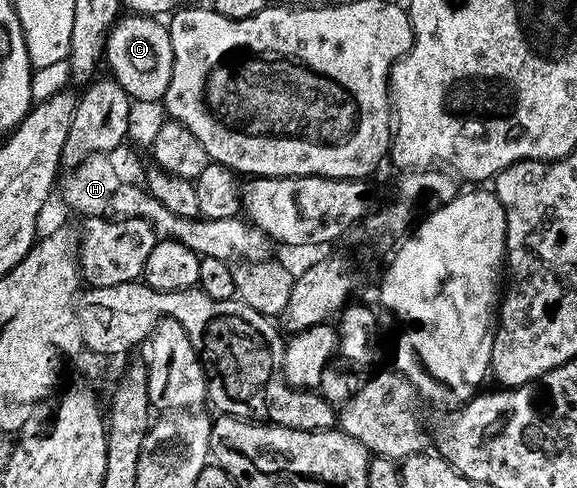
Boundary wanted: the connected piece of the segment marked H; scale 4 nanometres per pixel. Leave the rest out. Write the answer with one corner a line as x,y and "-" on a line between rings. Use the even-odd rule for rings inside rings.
107,155
91,156
82,161
77,168
67,173
68,177
61,179
58,184
58,192
64,195
64,200
76,212
81,212
81,217
102,216
105,218
123,218
137,216
152,224
161,237
178,240
180,243
190,246
200,257
222,258
229,262
247,258
256,262
269,255
270,241
261,228
244,218
231,216
230,218
214,218
205,220
197,218
182,218
178,214
170,214
162,202
158,202
149,196
143,187
134,184
121,183
118,175
110,166

